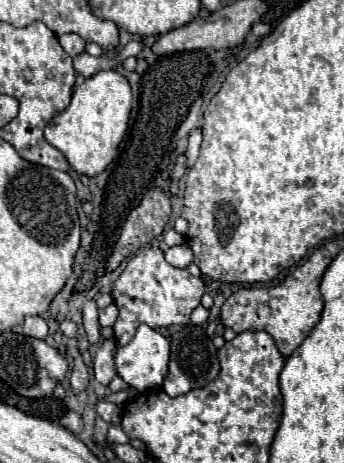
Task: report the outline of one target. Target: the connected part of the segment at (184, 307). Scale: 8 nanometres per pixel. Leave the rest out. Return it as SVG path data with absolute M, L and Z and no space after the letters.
M150 245L140 249L130 259L126 269L114 283L112 295L114 295L114 303L120 309L118 321L114 325L114 335L116 335L114 339L118 345L124 345L128 343L128 339L132 339L140 323L146 323L154 329L190 323L190 313L198 307L200 297L204 295L204 283L200 277L190 275L188 269L178 269L166 263L160 247Z

